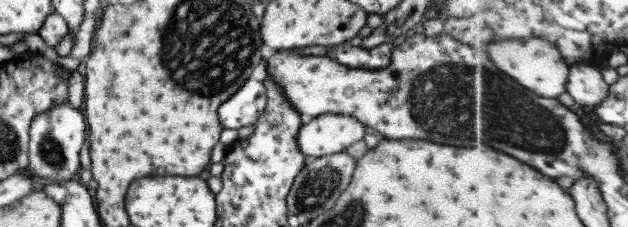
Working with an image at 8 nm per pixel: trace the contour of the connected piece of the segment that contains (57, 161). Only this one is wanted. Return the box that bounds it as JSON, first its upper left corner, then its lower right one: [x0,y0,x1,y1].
[27,102,84,183]

